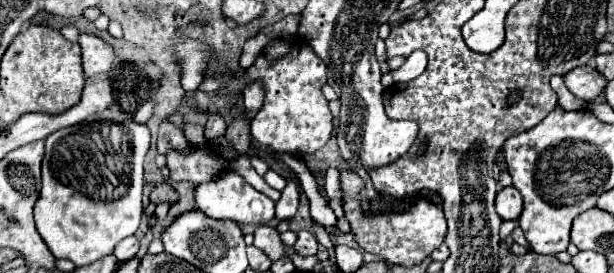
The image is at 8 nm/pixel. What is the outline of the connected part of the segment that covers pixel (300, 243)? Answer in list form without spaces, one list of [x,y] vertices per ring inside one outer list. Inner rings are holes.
[[[299,230],[297,232],[297,242],[295,242],[295,250],[301,256],[315,256],[317,254],[317,240],[309,230]]]

